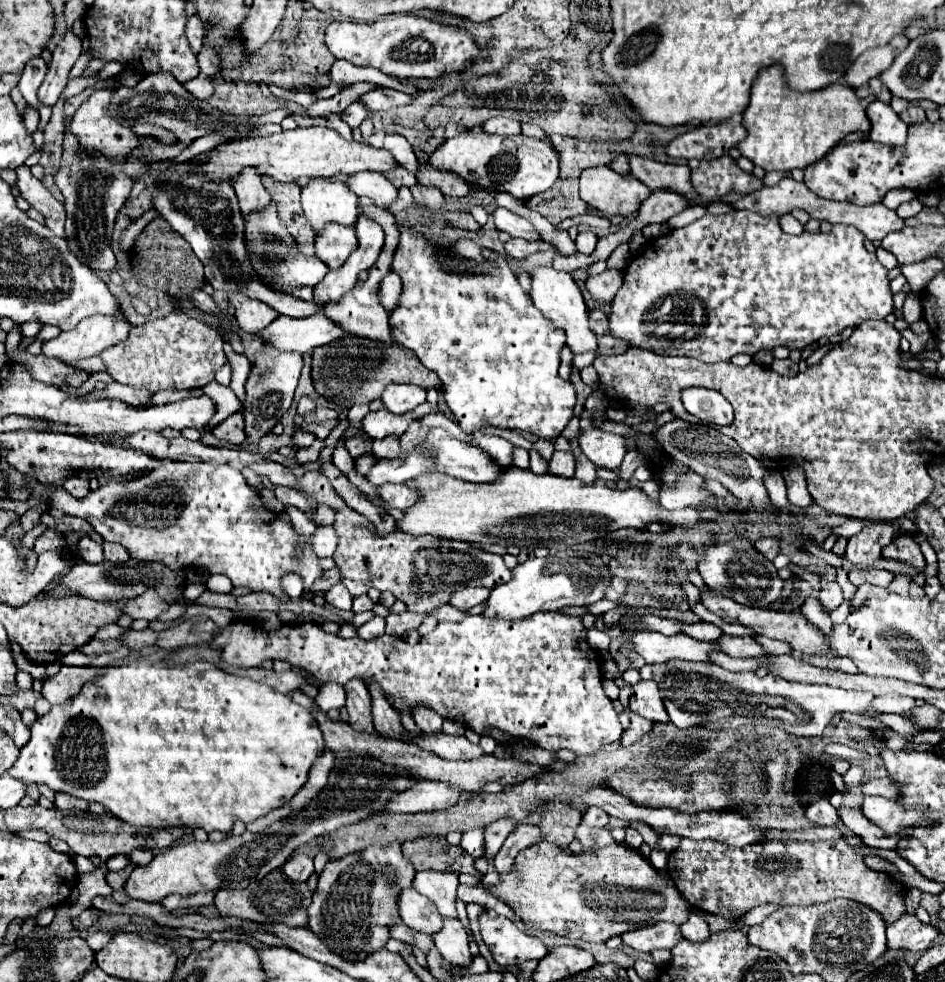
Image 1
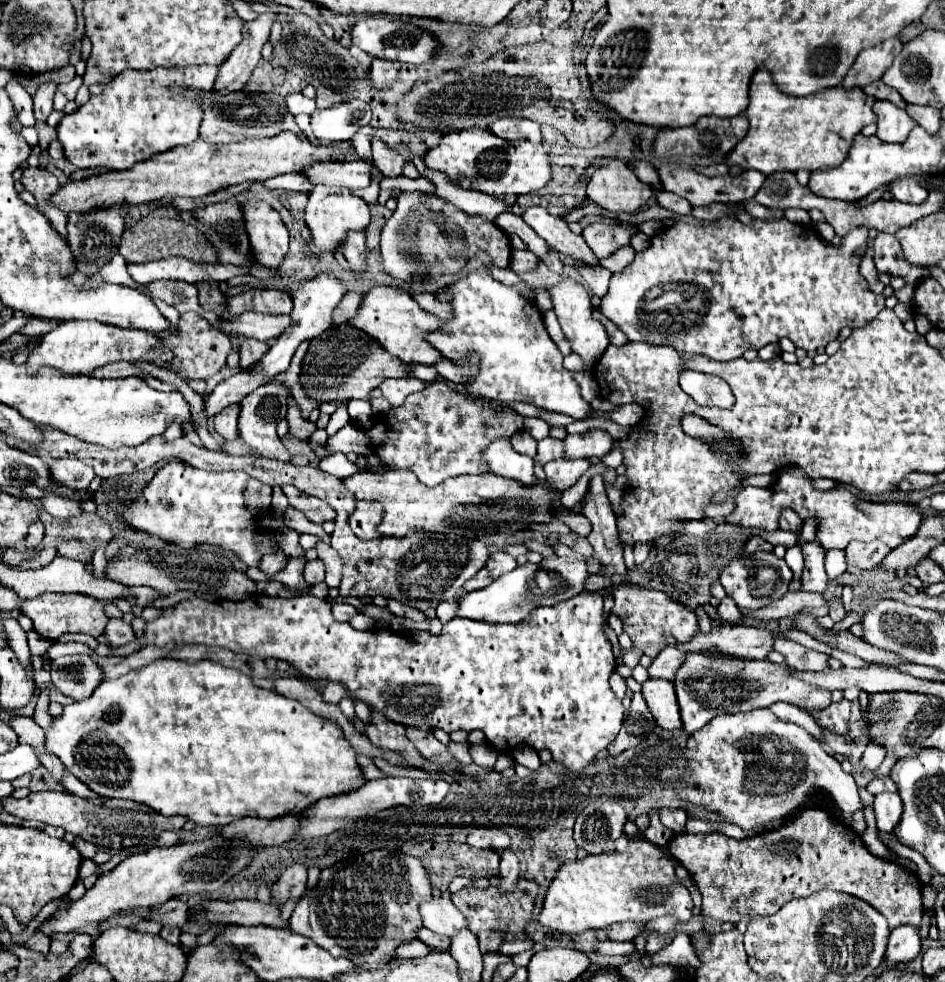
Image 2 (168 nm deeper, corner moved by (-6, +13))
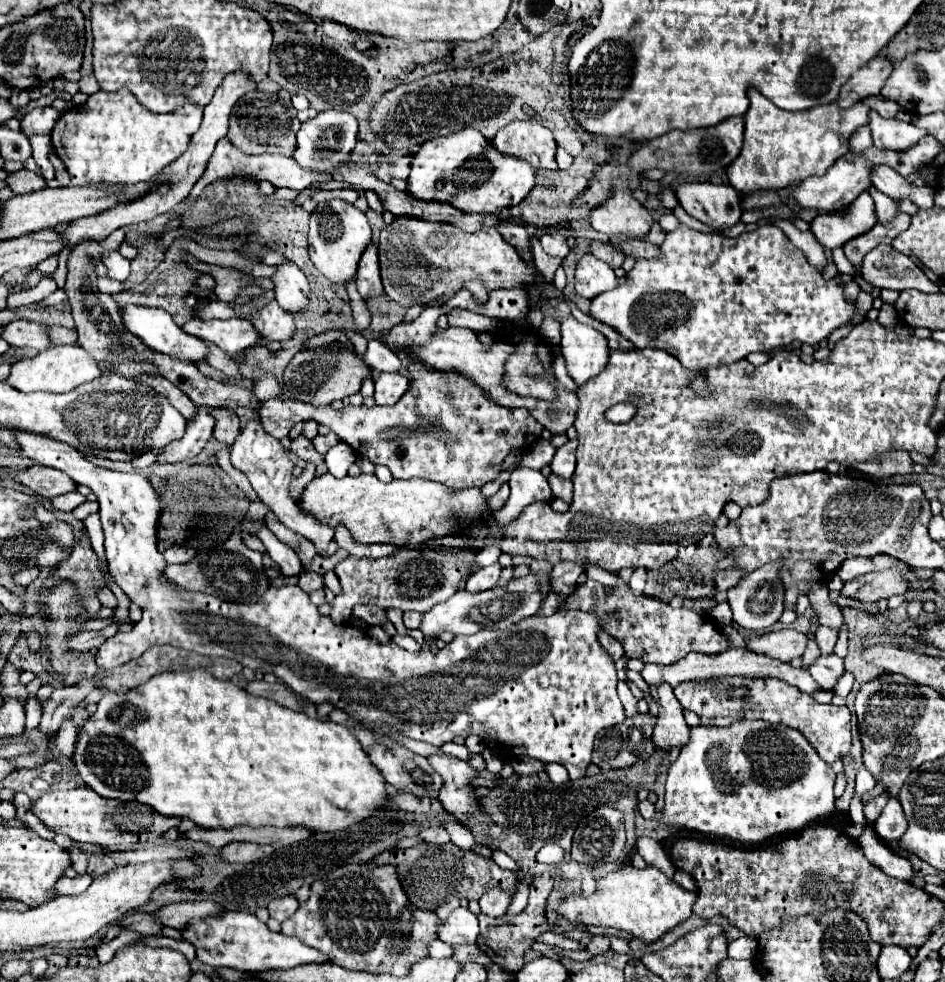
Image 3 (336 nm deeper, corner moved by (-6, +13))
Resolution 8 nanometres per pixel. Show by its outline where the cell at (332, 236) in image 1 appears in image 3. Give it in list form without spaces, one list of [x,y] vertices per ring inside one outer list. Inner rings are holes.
[[[370,244],[360,262],[358,262],[358,274],[356,274],[356,286],[360,296],[378,296],[382,294],[382,282],[380,282],[380,270],[378,270],[378,250],[374,244]]]

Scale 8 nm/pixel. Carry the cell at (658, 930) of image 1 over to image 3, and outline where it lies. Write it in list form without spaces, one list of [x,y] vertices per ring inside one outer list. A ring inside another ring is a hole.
[[[596,936],[596,938],[592,938],[592,942],[586,946],[586,952],[588,952],[588,954],[602,954],[602,952],[606,952],[608,948],[610,948],[610,940],[604,938],[604,936]]]

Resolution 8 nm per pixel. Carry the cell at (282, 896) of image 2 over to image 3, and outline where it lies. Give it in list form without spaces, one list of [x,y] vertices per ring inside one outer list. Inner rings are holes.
[[[286,894],[286,896],[278,896],[278,898],[272,898],[270,904],[268,904],[268,910],[270,910],[270,916],[284,922],[286,918],[290,918],[296,910],[298,910],[298,898],[294,894]]]

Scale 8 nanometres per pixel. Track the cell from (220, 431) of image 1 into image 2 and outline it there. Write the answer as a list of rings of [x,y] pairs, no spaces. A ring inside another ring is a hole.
[[[228,406],[224,408],[216,418],[214,418],[214,428],[216,432],[224,438],[224,440],[236,440],[236,422],[238,422],[238,414],[240,414],[240,406]]]

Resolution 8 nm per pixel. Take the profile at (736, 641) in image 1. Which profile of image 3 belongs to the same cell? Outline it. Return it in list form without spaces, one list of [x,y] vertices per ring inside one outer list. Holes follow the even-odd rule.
[[[828,654],[828,656],[820,656],[818,660],[814,660],[814,664],[808,666],[808,672],[814,676],[814,680],[824,688],[824,690],[834,690],[836,680],[842,676],[844,672],[844,662],[840,656],[836,654]]]

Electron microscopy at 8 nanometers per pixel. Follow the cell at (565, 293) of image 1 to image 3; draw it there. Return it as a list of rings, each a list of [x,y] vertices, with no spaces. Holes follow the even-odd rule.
[[[572,314],[562,318],[562,354],[568,366],[568,374],[576,384],[584,384],[588,378],[600,374],[608,364],[608,340],[602,332],[588,324],[580,324]]]

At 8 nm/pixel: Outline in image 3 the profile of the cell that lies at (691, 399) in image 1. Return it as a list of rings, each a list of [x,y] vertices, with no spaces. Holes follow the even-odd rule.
[[[680,224],[674,232],[666,234],[666,240],[660,244],[660,256],[658,258],[638,258],[634,268],[626,274],[626,280],[622,284],[618,284],[614,290],[602,292],[596,298],[592,298],[592,306],[590,306],[590,316],[594,316],[596,320],[600,320],[600,322],[612,326],[614,330],[618,330],[636,348],[662,348],[662,350],[670,352],[674,358],[678,358],[680,364],[690,372],[688,382],[692,382],[692,392],[698,394],[698,396],[710,396],[712,394],[712,390],[704,382],[704,372],[708,368],[728,366],[736,360],[746,358],[750,352],[766,352],[766,350],[776,348],[776,346],[790,346],[790,342],[794,342],[794,340],[810,344],[810,346],[820,344],[820,342],[828,340],[828,336],[836,328],[852,326],[856,314],[858,314],[856,302],[850,302],[844,296],[844,282],[838,282],[836,278],[824,280],[824,270],[818,268],[818,266],[812,266],[808,262],[806,254],[800,248],[796,248],[780,228],[776,228],[772,224],[758,226],[754,232],[744,232],[738,238],[728,238],[724,234],[702,234],[702,232],[696,232],[696,230]]]

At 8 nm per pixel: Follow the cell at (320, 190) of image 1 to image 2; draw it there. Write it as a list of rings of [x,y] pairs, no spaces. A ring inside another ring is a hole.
[[[314,186],[312,194],[308,196],[306,206],[306,224],[312,234],[312,240],[318,250],[322,252],[336,252],[344,244],[344,236],[348,230],[366,230],[370,224],[370,208],[368,204],[352,196],[348,188],[332,188],[332,186]]]

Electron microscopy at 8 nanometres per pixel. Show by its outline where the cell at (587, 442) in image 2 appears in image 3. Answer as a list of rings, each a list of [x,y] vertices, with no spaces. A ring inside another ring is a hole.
[[[578,438],[568,440],[562,448],[558,448],[556,456],[550,464],[550,470],[558,476],[570,478],[574,474],[574,468],[576,468],[576,448],[578,448]]]

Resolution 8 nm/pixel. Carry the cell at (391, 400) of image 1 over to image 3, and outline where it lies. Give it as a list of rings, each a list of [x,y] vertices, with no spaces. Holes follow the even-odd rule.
[[[388,372],[378,374],[374,384],[376,384],[374,400],[376,404],[382,404],[382,406],[396,404],[410,388],[410,380],[404,374],[388,374]]]

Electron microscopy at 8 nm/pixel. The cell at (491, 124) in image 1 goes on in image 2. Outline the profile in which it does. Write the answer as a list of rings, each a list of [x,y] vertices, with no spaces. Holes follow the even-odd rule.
[[[500,118],[490,126],[492,134],[500,136],[500,138],[508,138],[508,140],[530,140],[540,144],[542,142],[542,132],[540,132],[540,124],[532,122],[532,120],[524,120],[524,118]]]

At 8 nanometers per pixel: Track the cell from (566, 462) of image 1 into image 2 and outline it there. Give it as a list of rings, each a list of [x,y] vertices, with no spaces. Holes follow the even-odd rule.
[[[554,460],[548,462],[544,466],[546,478],[548,482],[552,482],[552,486],[556,486],[558,490],[568,490],[570,486],[574,486],[578,482],[578,478],[590,468],[590,460]]]

